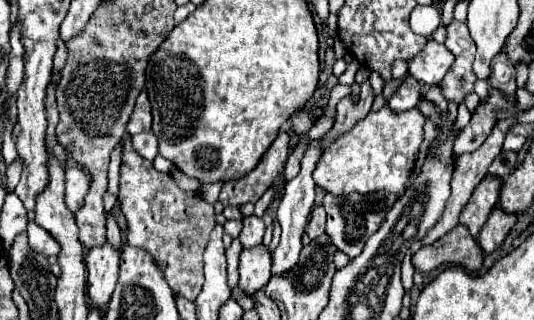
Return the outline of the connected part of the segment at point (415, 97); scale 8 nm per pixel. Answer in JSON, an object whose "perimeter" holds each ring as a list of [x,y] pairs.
{"perimeter":[[[407,76],[393,94],[393,98],[389,100],[389,108],[395,112],[407,112],[415,108],[419,100],[421,100],[421,84],[415,78]]]}

